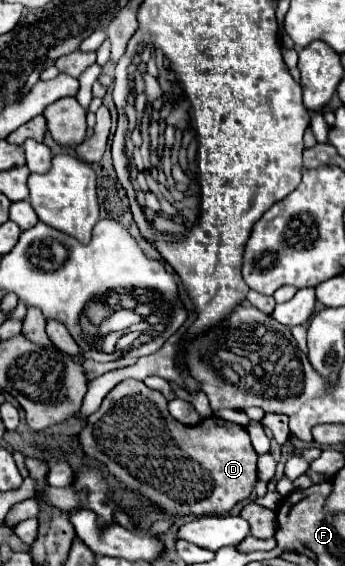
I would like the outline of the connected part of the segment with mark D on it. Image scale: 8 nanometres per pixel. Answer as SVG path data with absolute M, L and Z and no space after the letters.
M128 380L114 386L104 398L102 406L88 416L88 424L80 434L80 444L90 458L100 460L118 482L126 488L140 492L154 504L164 508L170 516L204 516L204 514L226 514L236 502L250 498L254 490L256 474L256 452L250 444L248 430L234 422L226 422L218 416L204 418L196 426L184 426L168 412L166 398L150 390L140 380Z

